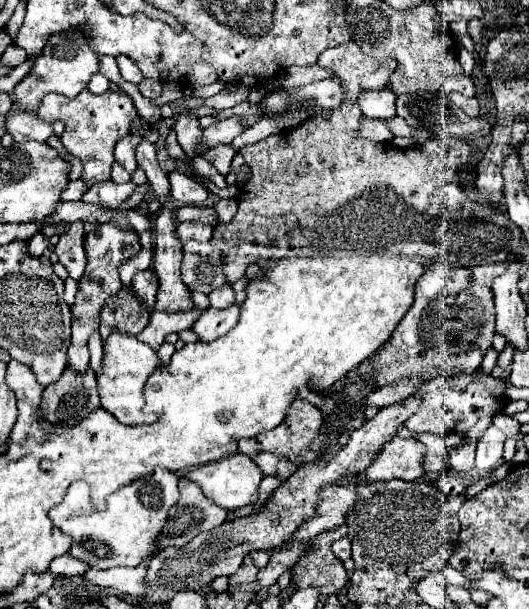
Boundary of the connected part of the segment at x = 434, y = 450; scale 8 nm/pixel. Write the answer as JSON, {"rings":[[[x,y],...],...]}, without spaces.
{"rings":[[[419,435],[417,439],[427,445],[425,471],[431,471],[431,473],[441,473],[441,471],[445,473],[445,471],[449,471],[449,453],[447,453],[447,449],[443,449],[441,437]]]}

